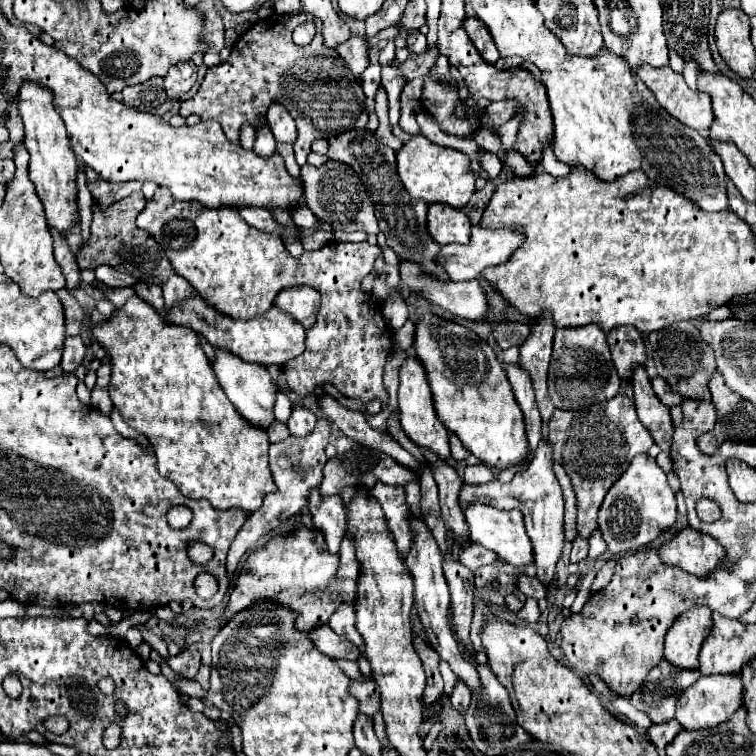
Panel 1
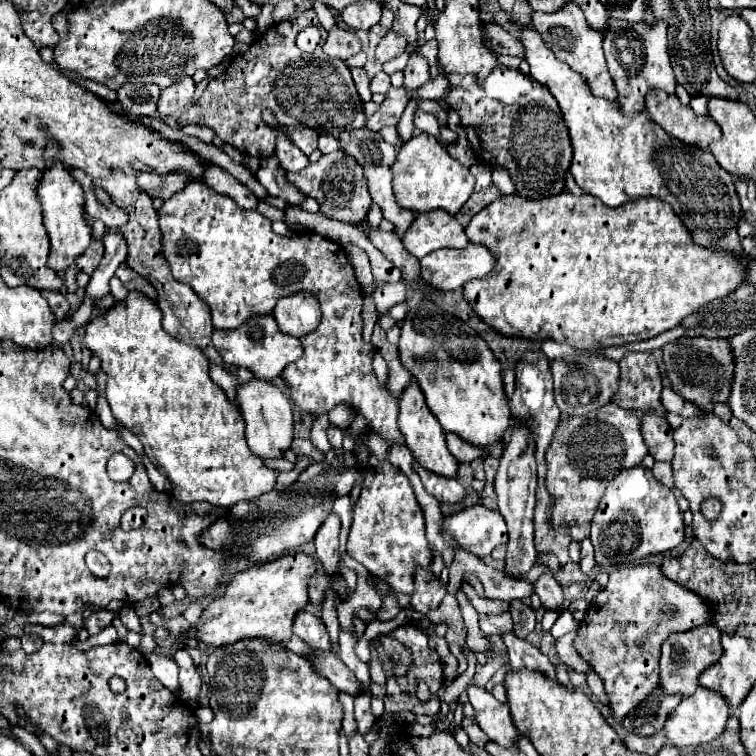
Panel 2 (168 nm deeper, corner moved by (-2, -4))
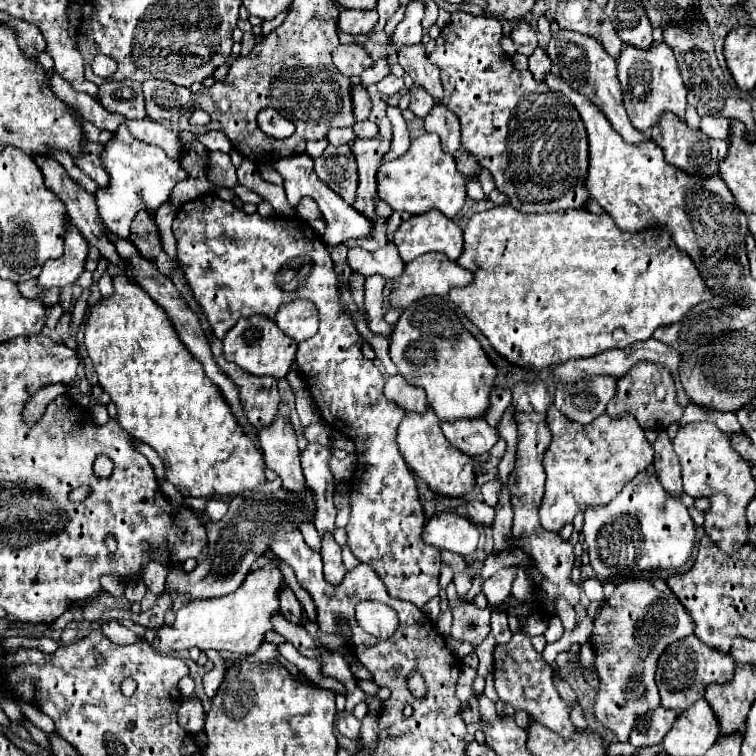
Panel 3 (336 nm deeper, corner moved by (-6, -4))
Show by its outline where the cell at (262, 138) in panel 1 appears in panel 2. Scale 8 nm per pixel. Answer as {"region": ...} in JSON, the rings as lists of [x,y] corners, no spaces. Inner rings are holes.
{"region":[[[274,155],[266,157],[262,161],[260,171],[256,173],[256,177],[266,187],[266,191],[270,195],[280,197],[280,199],[284,199],[290,205],[300,205],[304,201],[304,197],[306,197],[306,195],[300,195],[296,189],[292,189],[292,185],[284,177],[284,169],[280,169],[278,159]]]}

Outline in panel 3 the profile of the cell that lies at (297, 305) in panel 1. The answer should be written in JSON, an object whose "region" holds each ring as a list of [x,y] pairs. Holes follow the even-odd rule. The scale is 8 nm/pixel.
{"region":[[[296,299],[296,301],[280,307],[274,321],[288,337],[292,337],[294,341],[300,343],[318,333],[320,315],[312,301]]]}

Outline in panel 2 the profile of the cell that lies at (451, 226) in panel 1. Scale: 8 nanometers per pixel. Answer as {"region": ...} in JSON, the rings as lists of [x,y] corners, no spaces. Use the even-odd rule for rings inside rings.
{"region":[[[446,211],[418,213],[412,221],[412,227],[408,227],[404,237],[400,239],[408,253],[418,259],[442,247],[464,249],[468,245],[464,227]]]}

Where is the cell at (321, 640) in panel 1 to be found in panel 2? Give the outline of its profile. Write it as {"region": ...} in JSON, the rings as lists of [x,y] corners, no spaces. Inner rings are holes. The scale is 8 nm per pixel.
{"region":[[[300,611],[300,615],[296,615],[292,631],[314,649],[330,649],[330,639],[324,623],[308,611]]]}

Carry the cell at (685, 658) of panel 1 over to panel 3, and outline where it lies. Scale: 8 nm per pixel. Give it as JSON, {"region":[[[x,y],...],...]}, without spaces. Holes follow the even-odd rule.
{"region":[[[696,635],[678,639],[672,645],[668,645],[658,659],[656,683],[660,689],[662,705],[668,709],[684,711],[704,695],[704,687],[708,683],[726,683],[732,677],[732,671],[734,671],[734,659],[730,653],[722,653],[714,647],[708,647]]]}

